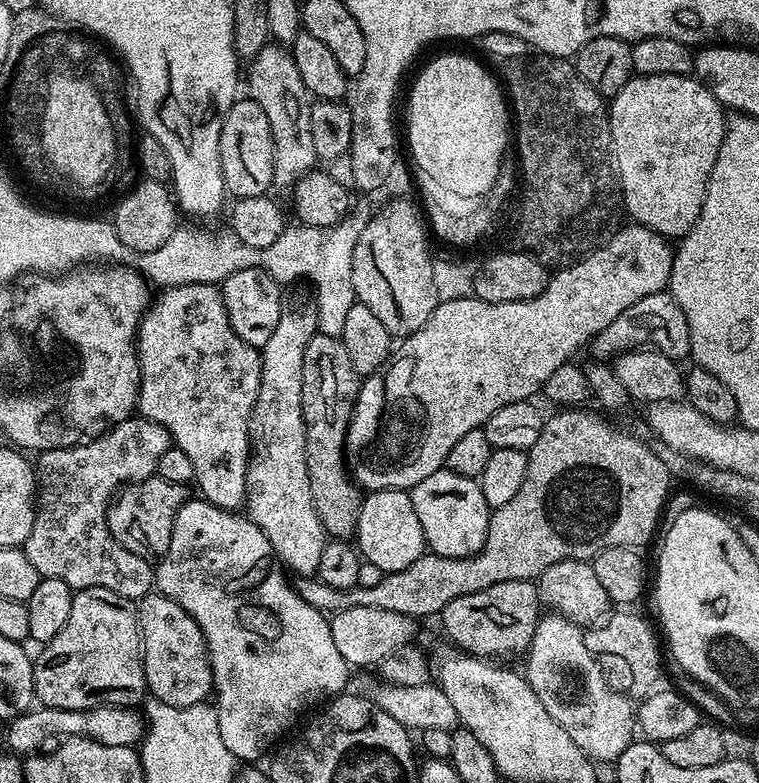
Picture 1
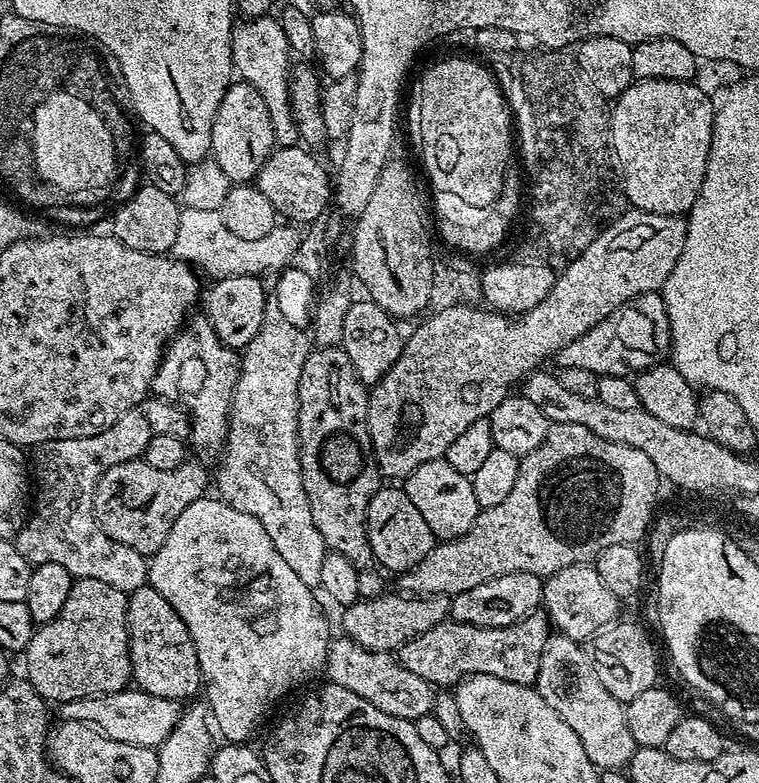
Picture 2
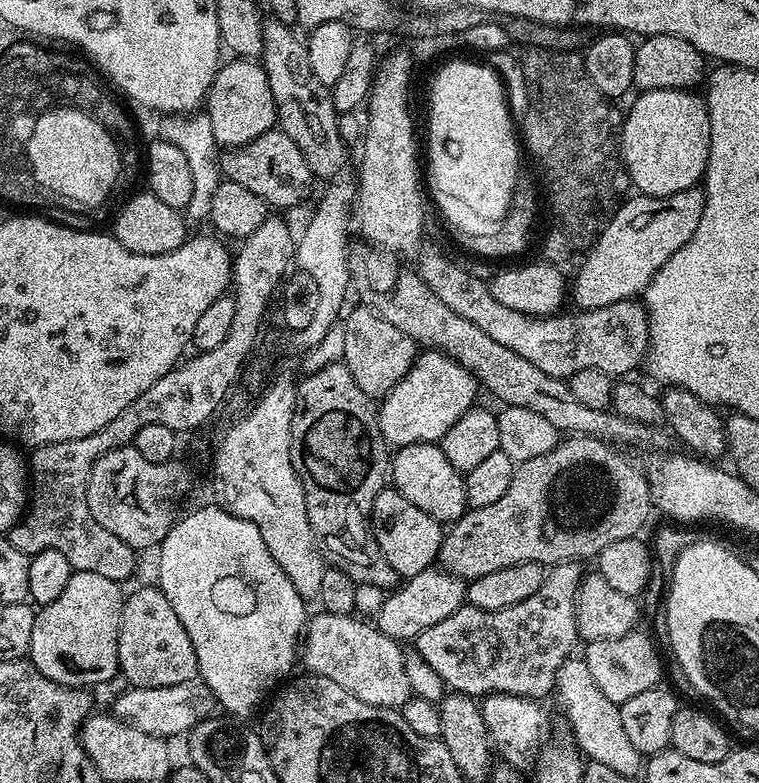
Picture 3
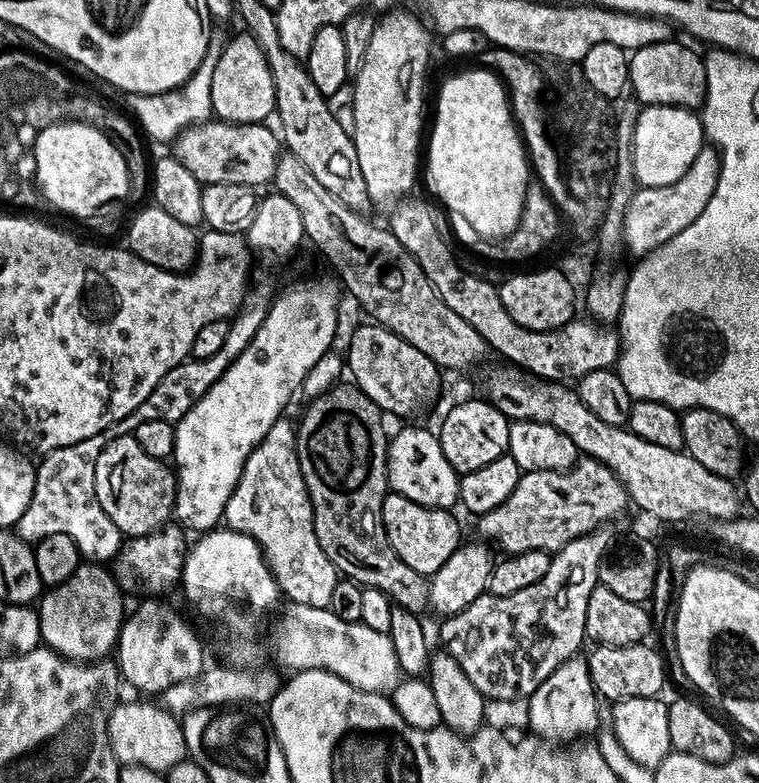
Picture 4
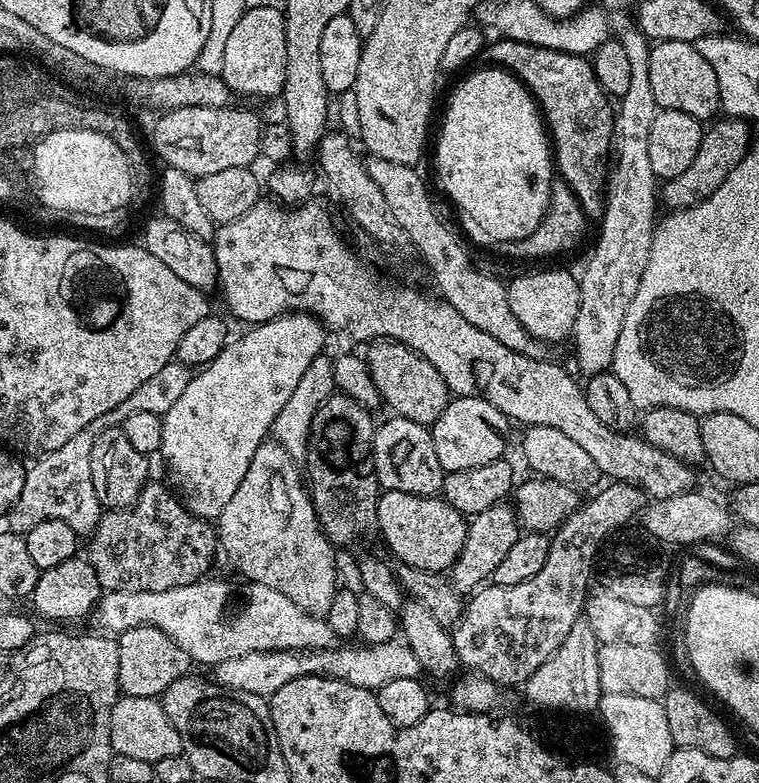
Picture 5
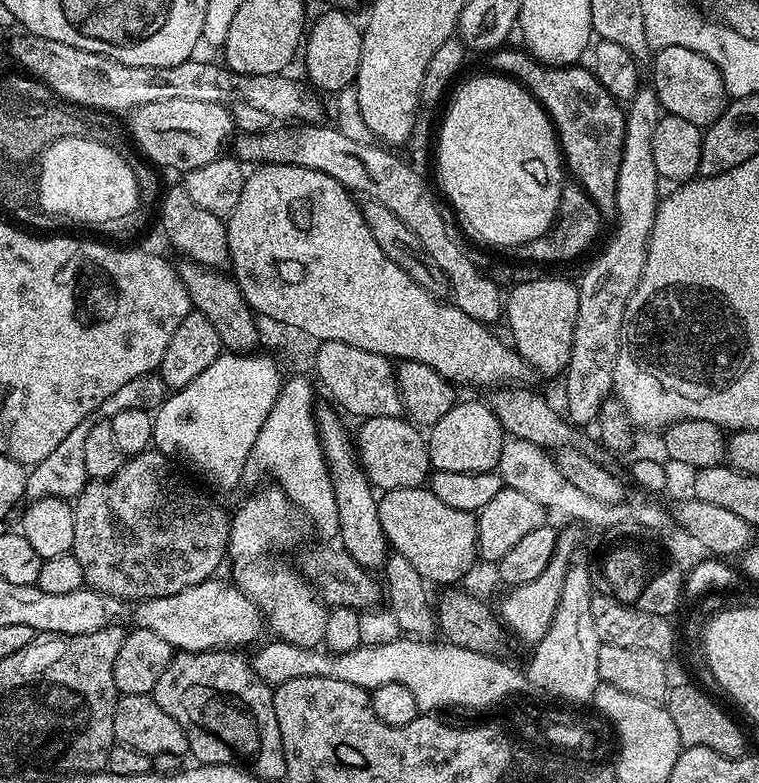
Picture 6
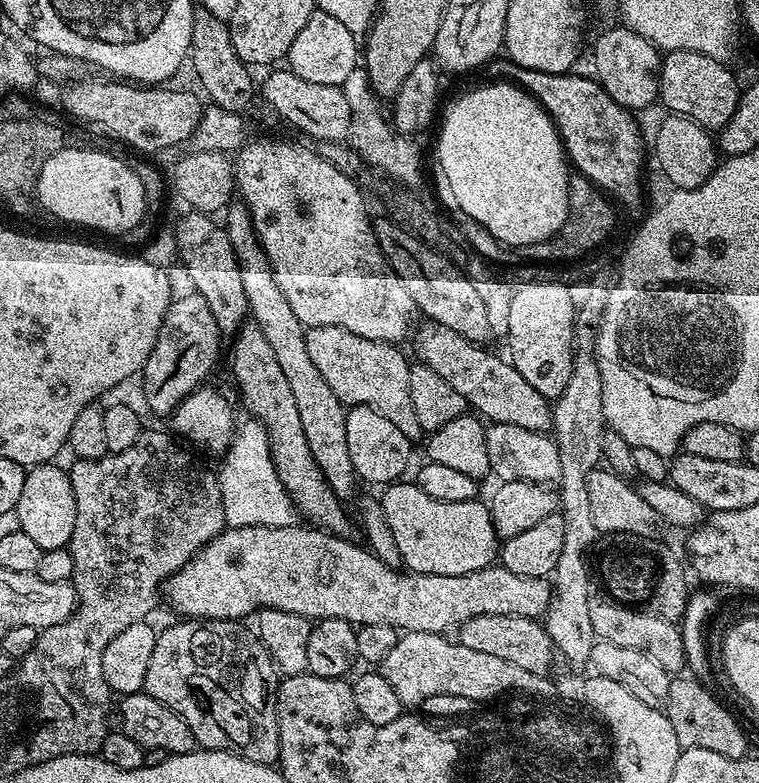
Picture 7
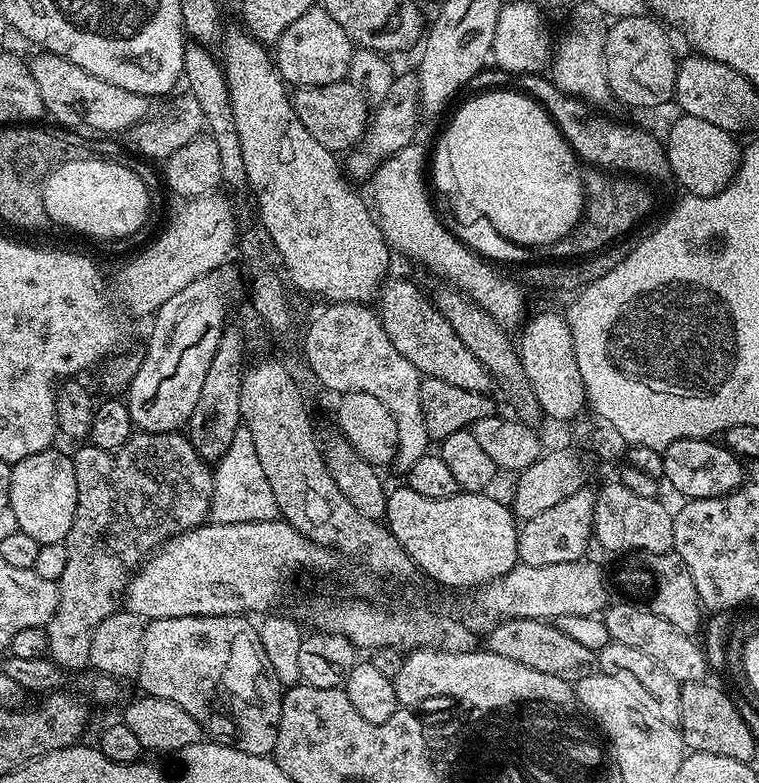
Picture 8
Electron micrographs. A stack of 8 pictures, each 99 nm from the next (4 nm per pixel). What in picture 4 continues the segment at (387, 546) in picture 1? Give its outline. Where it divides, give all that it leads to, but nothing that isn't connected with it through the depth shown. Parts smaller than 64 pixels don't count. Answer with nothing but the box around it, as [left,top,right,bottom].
[378,491,462,578]

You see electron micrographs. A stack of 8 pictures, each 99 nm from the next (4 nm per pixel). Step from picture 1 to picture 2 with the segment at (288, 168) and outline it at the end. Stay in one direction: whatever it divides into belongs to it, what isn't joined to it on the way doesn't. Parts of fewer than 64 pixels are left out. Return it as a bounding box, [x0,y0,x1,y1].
[232,15,300,146]

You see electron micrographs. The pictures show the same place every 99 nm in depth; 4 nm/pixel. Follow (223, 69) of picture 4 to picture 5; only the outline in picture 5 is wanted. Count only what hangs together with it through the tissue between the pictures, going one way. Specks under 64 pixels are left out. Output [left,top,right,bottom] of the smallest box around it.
[222,7,287,97]

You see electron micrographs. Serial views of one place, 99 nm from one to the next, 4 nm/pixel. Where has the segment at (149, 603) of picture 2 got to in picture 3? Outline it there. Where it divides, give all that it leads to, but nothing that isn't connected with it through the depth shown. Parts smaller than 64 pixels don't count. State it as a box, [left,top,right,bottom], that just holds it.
[118,587,197,688]

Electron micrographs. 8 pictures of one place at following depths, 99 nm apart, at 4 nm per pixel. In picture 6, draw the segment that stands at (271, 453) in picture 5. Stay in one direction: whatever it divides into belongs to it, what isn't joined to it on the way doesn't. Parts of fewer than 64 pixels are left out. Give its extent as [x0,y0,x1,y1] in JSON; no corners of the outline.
[228,486,329,648]

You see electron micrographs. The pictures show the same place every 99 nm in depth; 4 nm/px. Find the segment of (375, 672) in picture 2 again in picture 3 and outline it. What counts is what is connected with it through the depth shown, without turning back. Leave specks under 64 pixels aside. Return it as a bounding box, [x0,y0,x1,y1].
[302,611,412,709]

